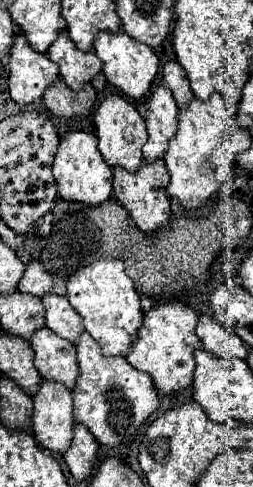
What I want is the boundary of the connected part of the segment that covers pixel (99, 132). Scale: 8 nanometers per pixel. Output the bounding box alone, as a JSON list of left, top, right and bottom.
[95,94,147,172]

